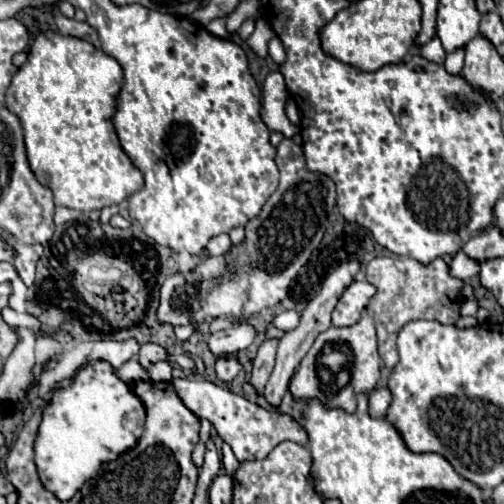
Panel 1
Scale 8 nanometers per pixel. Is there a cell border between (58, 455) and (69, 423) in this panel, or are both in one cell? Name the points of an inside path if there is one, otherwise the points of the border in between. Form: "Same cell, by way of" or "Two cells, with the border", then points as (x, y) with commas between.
Same cell, by way of (72, 434)

